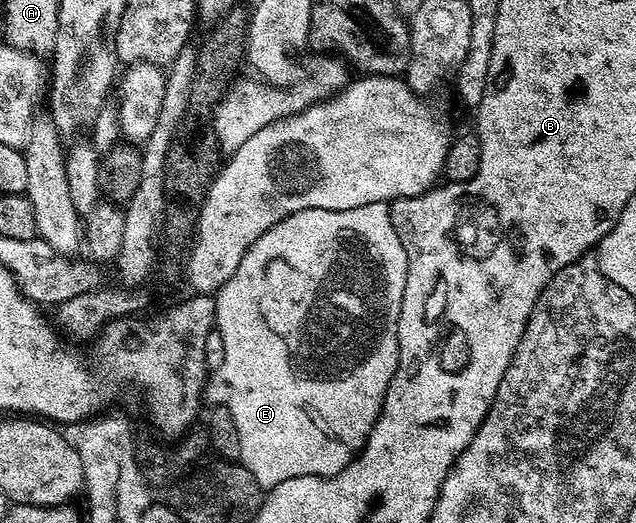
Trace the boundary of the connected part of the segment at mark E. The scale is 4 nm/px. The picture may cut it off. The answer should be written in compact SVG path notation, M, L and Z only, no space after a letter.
M374 203L361 205L357 209L305 209L301 213L293 213L285 217L273 229L269 229L241 257L241 265L229 281L214 296L215 322L220 343L223 344L221 365L213 368L215 375L209 379L209 387L215 390L216 404L228 407L233 413L233 422L237 424L237 437L241 437L241 453L239 459L243 466L253 473L260 488L270 489L281 481L289 481L289 477L298 475L336 475L341 473L355 460L377 417L383 408L385 393L393 381L393 373L397 369L399 346L397 345L397 325L401 313L401 297L405 293L405 277L407 276L407 258L401 245L401 237L397 237L397 229L393 229L391 209L388 204Z

